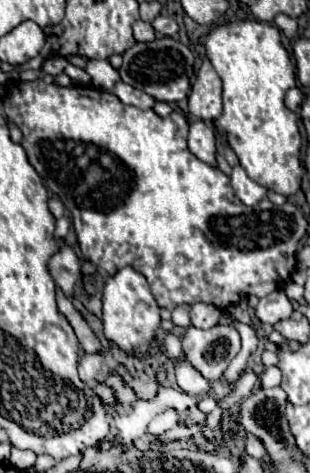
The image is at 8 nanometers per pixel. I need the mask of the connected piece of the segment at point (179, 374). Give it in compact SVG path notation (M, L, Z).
M175 359L175 377L177 377L177 385L193 395L193 397L201 397L201 395L213 395L213 385L209 379L205 379L187 359Z

